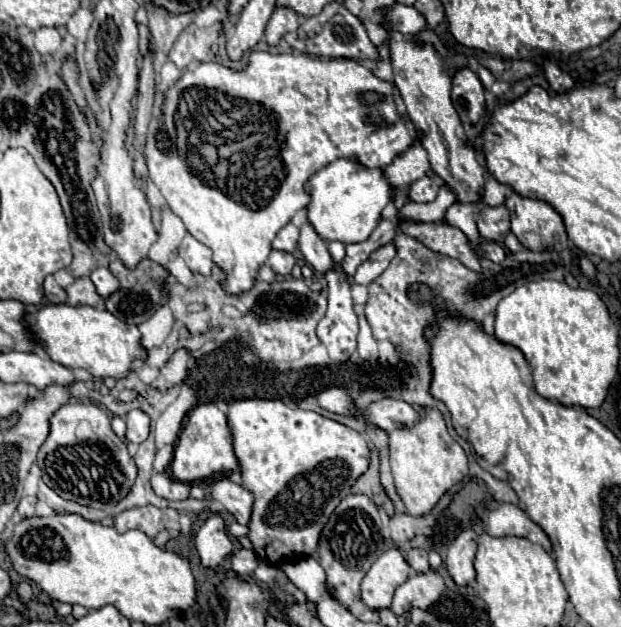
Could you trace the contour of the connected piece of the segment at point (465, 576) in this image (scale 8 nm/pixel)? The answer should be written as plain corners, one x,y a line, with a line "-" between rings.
463,529
447,551
447,569
457,585
467,585
475,579
473,559
477,553
477,533
473,529

